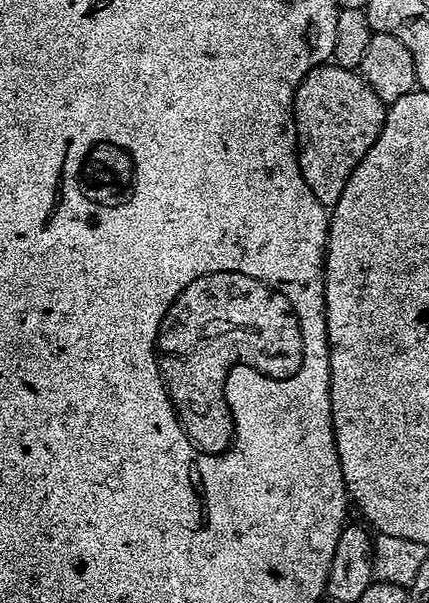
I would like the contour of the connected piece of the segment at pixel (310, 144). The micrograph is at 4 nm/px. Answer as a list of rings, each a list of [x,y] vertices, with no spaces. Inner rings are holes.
[[[324,63],[307,73],[295,89],[296,153],[302,178],[320,203],[335,205],[349,175],[376,142],[385,118],[386,103],[356,70]]]

